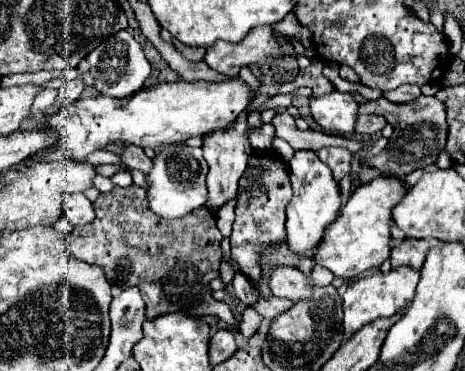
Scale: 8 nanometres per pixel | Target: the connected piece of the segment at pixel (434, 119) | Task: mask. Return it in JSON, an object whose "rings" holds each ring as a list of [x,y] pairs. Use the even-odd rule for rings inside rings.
{"rings":[[[381,96],[373,102],[361,104],[361,114],[381,114],[393,126],[393,136],[389,138],[387,152],[367,160],[367,164],[373,168],[379,168],[383,172],[383,176],[399,176],[401,178],[401,176],[411,174],[417,168],[437,162],[437,156],[445,148],[445,142],[449,136],[447,108],[435,96],[419,96],[417,100],[407,102],[407,104],[395,104]]]}

